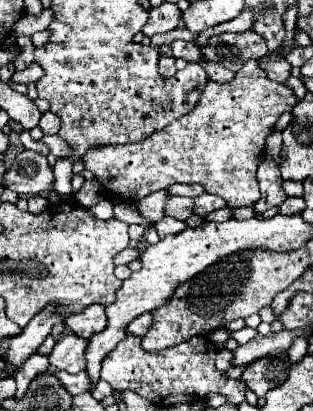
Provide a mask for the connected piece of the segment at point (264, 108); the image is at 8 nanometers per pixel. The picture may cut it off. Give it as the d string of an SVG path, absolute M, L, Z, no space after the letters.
M247 60L243 68L235 74L235 78L227 84L207 82L197 108L183 116L181 120L173 120L173 124L165 126L161 132L151 134L143 142L133 142L125 146L97 146L83 156L83 164L93 172L95 180L103 186L107 198L115 198L123 204L135 206L137 200L143 200L147 194L169 188L171 184L201 184L209 194L221 196L227 206L255 206L261 198L257 186L257 166L265 156L265 138L275 130L275 124L283 112L293 110L297 104L297 96L293 96L291 88L285 84L277 84L265 76L265 70L259 66L259 60Z

